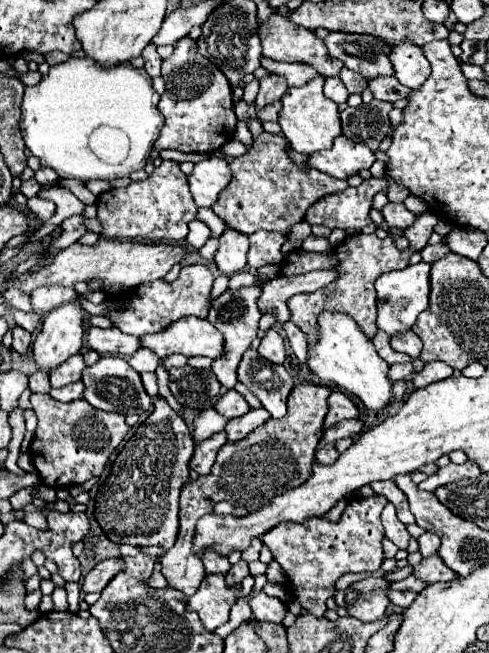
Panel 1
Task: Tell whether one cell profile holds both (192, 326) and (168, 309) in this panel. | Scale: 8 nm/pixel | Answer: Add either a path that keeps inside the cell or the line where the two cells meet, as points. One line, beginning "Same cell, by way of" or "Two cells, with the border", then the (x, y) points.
Two cells, with the border (139, 338), (146, 333), (158, 333), (158, 331), (162, 331), (162, 329), (165, 329), (168, 325), (182, 317), (196, 316), (200, 319), (208, 318)

